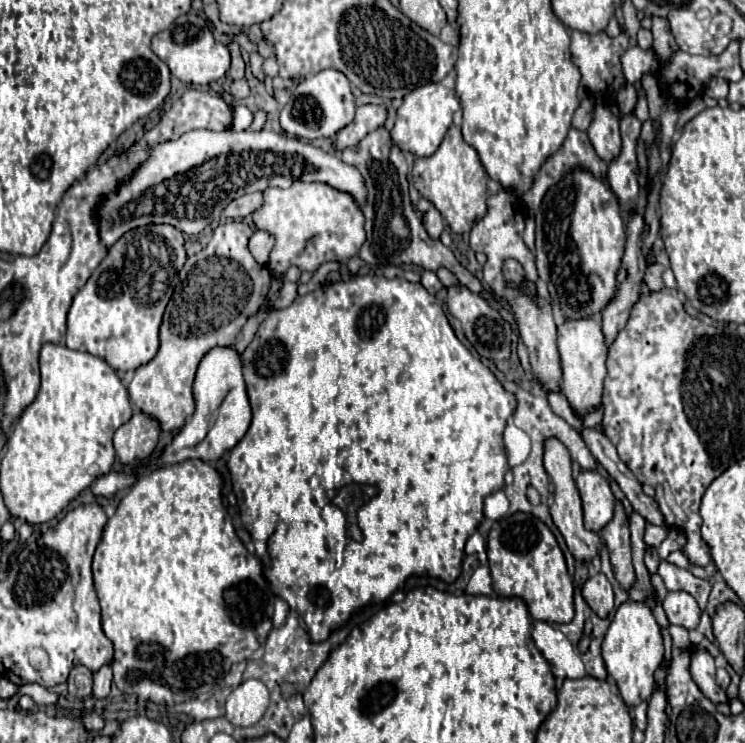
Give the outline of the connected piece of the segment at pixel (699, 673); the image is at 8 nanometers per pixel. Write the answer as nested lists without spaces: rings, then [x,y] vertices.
[[[702,649],[696,651],[690,659],[690,675],[700,687],[700,691],[714,703],[726,703],[728,697],[726,693],[716,685],[716,667],[714,667],[714,657]]]

